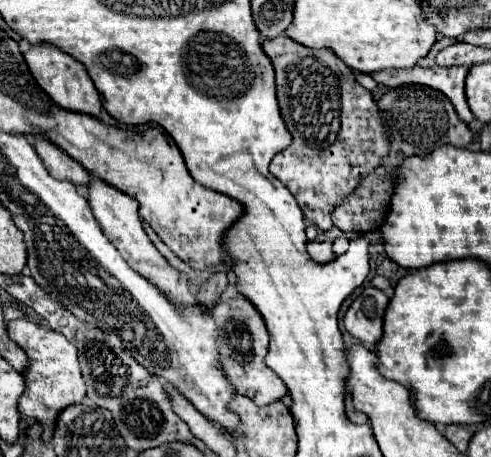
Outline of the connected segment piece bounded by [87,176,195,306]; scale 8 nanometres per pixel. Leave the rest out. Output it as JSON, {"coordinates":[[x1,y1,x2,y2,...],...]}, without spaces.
{"coordinates":[[93,178,87,182,87,190,89,190,89,206,91,212,97,220,97,224,103,228,103,234,115,244,115,248,123,254,123,258,129,262,131,268,135,268,139,274,147,276,147,280,151,280,155,286,159,286,159,290,163,290,173,302,185,306,185,304,195,304,195,298,191,296,191,292,187,290,187,276,177,272,175,268,171,268,167,264,167,260,157,252,157,248,153,246,153,242,149,240,149,236,145,234,143,226,141,226,141,218,137,214,139,204,127,196,125,192,117,190,115,186]]}

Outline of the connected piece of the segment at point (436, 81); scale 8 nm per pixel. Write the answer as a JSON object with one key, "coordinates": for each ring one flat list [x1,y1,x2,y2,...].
{"coordinates":[[415,66,409,70,381,70,381,72,373,72,371,76,375,78,377,84,389,86,389,88,397,88,403,84,423,84,423,86,435,88,453,102,461,120,471,122,473,114,469,112,469,104,465,98,467,72,469,72,469,66,451,66,451,68]]}

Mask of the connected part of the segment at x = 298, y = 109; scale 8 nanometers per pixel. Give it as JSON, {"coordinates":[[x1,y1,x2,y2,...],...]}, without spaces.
{"coordinates":[[277,36,263,42,265,54,271,58,275,66,277,76,277,96,279,106,283,112,283,120,293,134,293,142,287,150,279,152,271,160,271,174,279,178,291,194,297,198,305,218,315,224,321,230,331,228,331,214,333,210,361,184,363,176,371,174,375,168,381,166,381,162,389,156,391,142,385,134,385,126,381,120,381,112,377,108,377,102,373,100,371,92,365,90,357,80,351,68,343,64,335,56,335,52,327,48,307,48,289,36]]}

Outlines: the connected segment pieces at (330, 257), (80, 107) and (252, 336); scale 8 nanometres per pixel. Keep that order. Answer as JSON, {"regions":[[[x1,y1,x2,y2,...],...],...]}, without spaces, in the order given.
{"regions":[[[313,240,313,242,307,242,309,244,309,256,317,262,317,264,327,264,327,262,333,262,335,260,335,252,333,252,333,242,329,240]],[[31,44,31,48,23,54,33,78,37,80,37,84,61,106,61,108,69,108,73,112,85,112,91,116,99,116,101,112,101,98,97,88,93,86,85,66,79,60,73,60,73,56,65,54,63,50,59,50,57,46,51,44]],[[237,284,227,286,211,314,219,326,219,352,223,356,223,370,233,382,235,390,243,396,249,396,257,406,267,406,287,396,285,382,265,364,265,356,269,352,269,332,263,316,251,304,251,300,239,292]]]}

